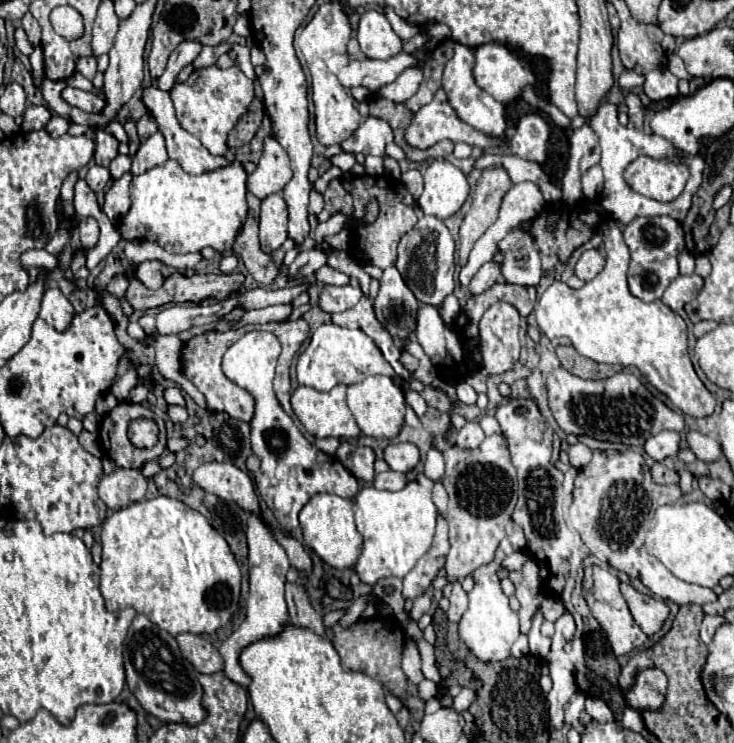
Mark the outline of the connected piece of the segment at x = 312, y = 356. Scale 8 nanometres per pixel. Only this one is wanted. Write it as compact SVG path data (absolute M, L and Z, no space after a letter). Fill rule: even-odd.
M324 323L312 333L308 347L298 357L296 373L300 385L312 387L316 391L330 391L338 383L344 385L360 383L362 379L374 373L382 373L388 377L396 375L390 363L384 359L382 351L362 329L348 329L334 323Z

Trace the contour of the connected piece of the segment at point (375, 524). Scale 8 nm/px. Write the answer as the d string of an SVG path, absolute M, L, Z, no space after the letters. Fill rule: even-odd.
M418 473L400 491L380 491L368 485L354 497L356 527L364 537L364 551L356 563L356 573L362 583L374 585L382 577L404 577L428 553L438 517L436 505L432 503L432 487L434 481Z

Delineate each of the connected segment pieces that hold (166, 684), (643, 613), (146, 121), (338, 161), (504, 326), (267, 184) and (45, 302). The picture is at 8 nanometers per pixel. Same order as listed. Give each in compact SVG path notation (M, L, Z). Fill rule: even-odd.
M136 615L128 629L124 645L124 667L130 691L150 715L164 723L186 721L190 725L196 725L206 717L206 711L200 703L202 687L198 683L196 669L180 653L176 637L168 631L162 631L146 615Z
M622 583L620 591L630 607L630 613L634 617L634 621L638 623L638 627L646 633L646 635L654 635L662 629L666 617L670 615L670 609L664 601L656 601L650 595L642 595L638 593L630 583Z
M150 115L140 117L140 119L136 121L136 127L138 127L138 135L140 135L142 139L146 139L146 137L150 137L152 133L156 133L156 131L158 131L156 121L154 121Z
M340 153L340 155L334 155L334 157L330 159L330 163L336 165L336 167L340 167L342 171L348 171L348 169L352 169L352 165L354 165L356 161L354 161L354 155L352 155L352 153Z
M492 305L480 319L480 371L502 375L514 367L520 357L518 341L520 315L512 305Z
M274 137L264 139L264 151L258 167L248 175L248 191L258 199L266 199L272 193L280 193L292 179L292 169L286 151Z
M46 287L44 297L42 297L42 309L40 317L52 325L54 329L66 329L74 317L74 307L72 303L64 297L60 289Z

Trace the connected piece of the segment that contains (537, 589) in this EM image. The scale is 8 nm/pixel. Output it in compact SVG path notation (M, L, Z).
M528 561L522 567L524 579L520 585L516 585L516 597L520 601L520 623L532 623L532 615L538 609L538 605L544 599L544 591L542 591L542 579L540 579L540 569L534 561Z

